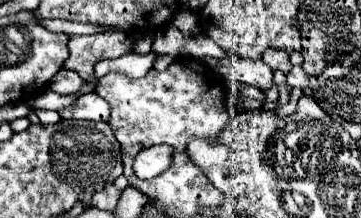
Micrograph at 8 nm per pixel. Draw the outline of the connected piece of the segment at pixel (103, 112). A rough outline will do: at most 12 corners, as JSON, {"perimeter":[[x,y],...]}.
{"perimeter":[[96,92],[58,112],[62,118],[108,122],[110,106]]}

